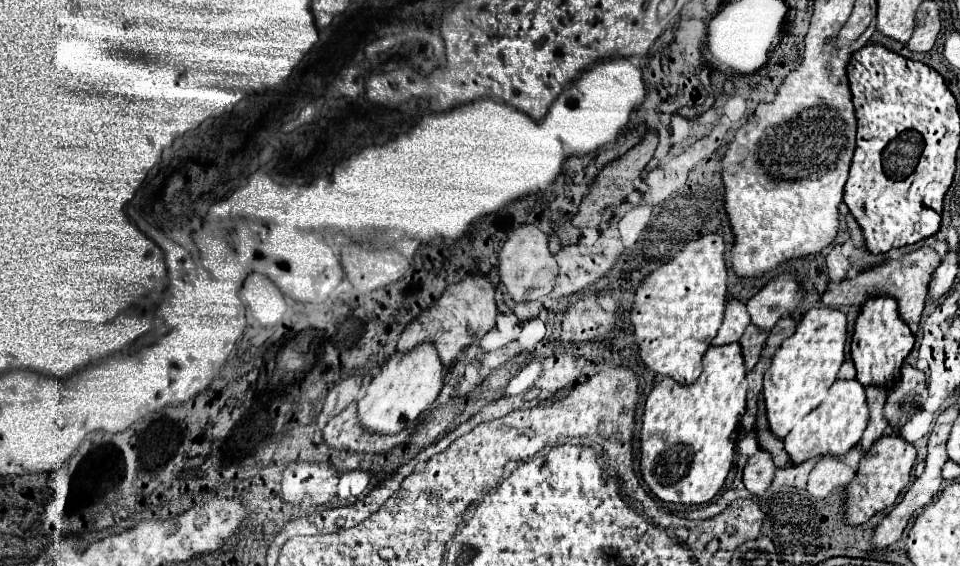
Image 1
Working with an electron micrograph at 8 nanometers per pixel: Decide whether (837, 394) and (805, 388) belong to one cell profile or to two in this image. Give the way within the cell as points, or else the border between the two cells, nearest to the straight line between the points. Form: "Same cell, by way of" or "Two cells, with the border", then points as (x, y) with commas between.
Two cells, with the border (783, 440), (808, 413), (817, 409), (824, 402), (828, 389), (837, 379)

